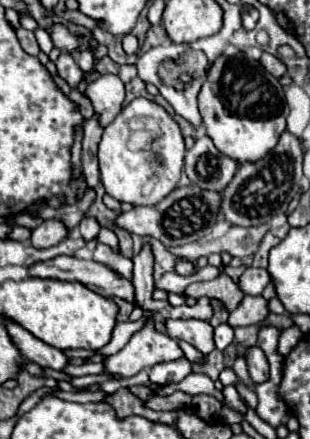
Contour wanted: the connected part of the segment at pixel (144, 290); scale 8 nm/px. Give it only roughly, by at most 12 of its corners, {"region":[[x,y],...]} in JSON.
{"region":[[149,243],[133,255],[137,305],[163,311],[167,301],[153,301],[153,251]]}

